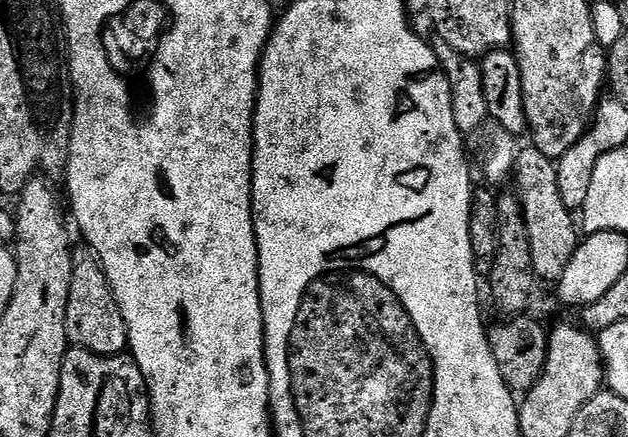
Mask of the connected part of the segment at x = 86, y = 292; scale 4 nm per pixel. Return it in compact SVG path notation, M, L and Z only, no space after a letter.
M96 260L74 261L65 309L65 334L74 347L102 356L120 355L129 345L129 329L125 327L107 276L101 270L100 262Z

